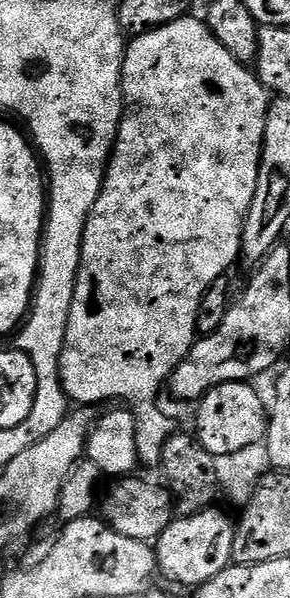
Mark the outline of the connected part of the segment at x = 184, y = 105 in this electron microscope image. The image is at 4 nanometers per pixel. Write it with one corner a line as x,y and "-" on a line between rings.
186,17
176,19
162,27
151,29
142,35
132,36
125,48
125,60
121,70
121,98
123,114
113,143
113,153
105,169
105,180
101,182
101,192
87,217
81,242
81,260
77,270
77,280
71,301
71,313
67,321
67,333
61,354
61,384
65,394
77,405
98,405
104,399
122,399
128,405
137,423
137,462
142,468
156,468
163,457
167,441
175,433
173,423
153,402
157,394
168,384
173,371
187,357
193,347
197,334
197,314
203,293
217,279
226,274
225,270
241,259
241,238
251,201
255,197
255,185
259,181
261,146
267,109
271,102
270,92
266,91
261,80
246,64
240,63
222,43
211,33
204,18

